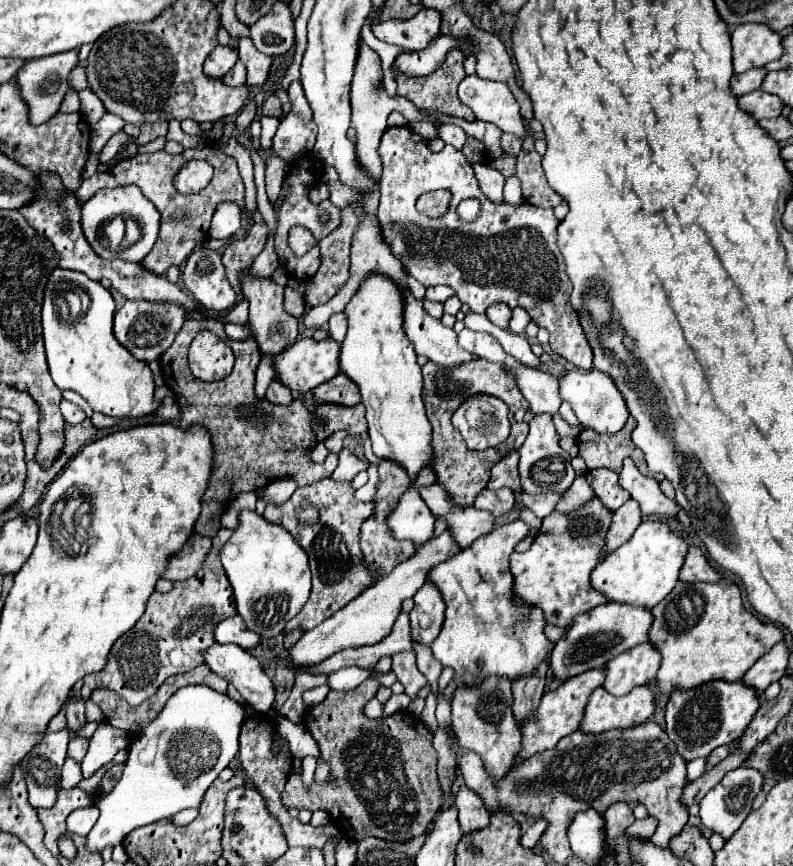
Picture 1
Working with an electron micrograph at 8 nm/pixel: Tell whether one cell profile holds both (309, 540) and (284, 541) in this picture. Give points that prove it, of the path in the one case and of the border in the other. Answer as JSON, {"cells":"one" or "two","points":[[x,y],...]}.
{"cells":"two","points":[[289,621],[293,620],[294,616],[297,616],[298,612],[302,610],[310,597],[312,589],[309,555],[298,544],[296,539]]}

